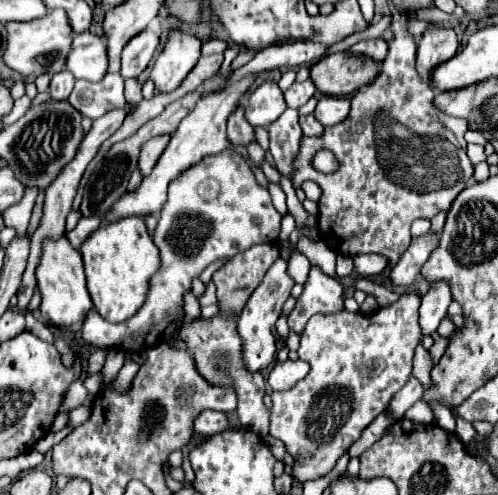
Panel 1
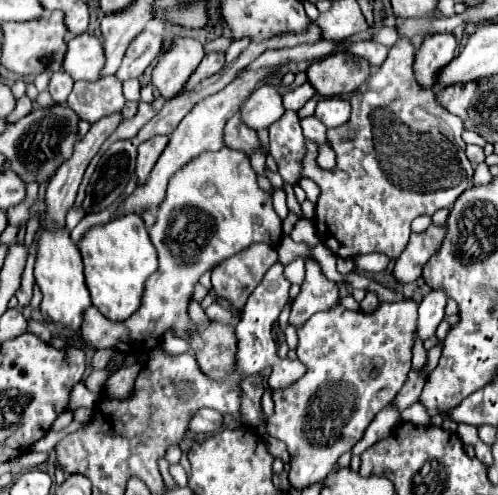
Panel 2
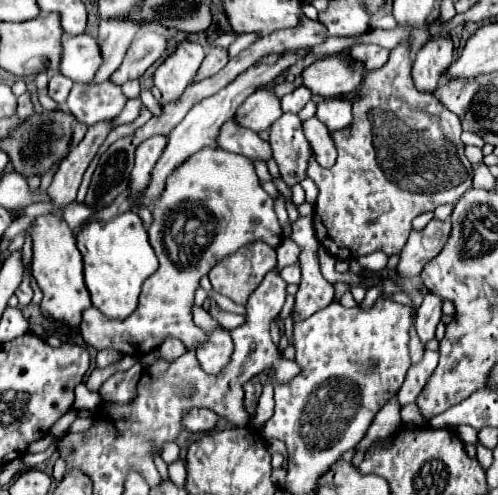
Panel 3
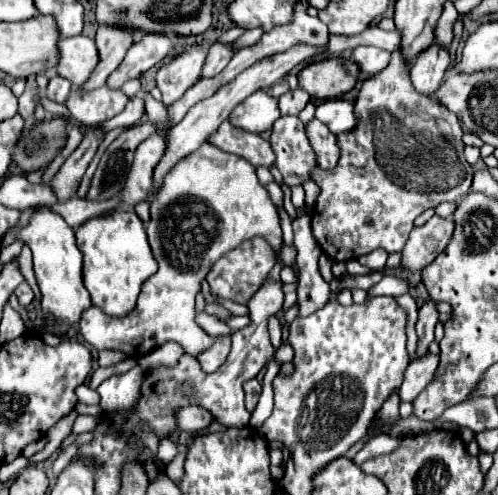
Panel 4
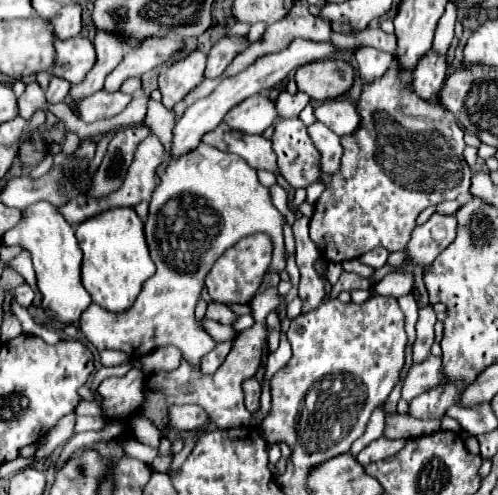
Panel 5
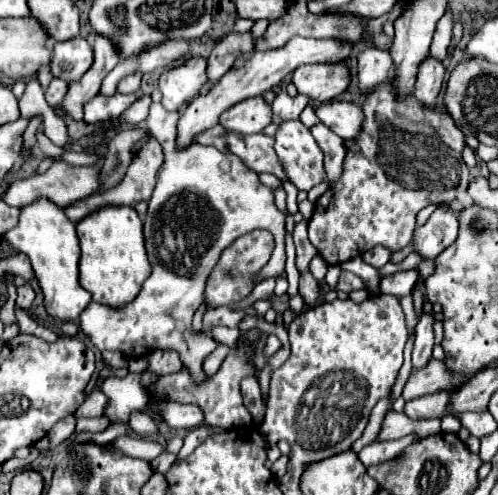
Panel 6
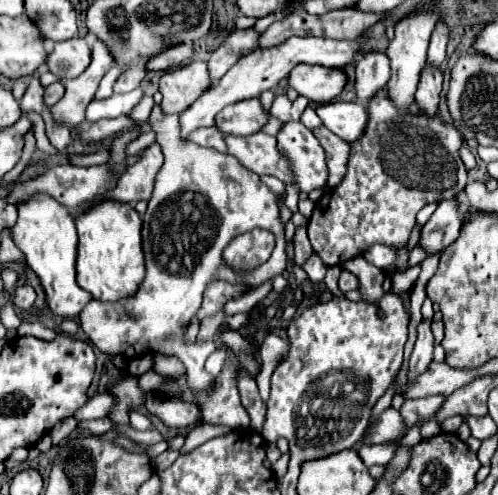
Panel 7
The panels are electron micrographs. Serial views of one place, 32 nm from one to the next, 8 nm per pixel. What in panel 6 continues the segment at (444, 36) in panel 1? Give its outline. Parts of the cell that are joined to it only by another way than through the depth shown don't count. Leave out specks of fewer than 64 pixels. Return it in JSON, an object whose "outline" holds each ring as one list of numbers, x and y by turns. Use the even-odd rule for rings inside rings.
{"outline":[[428,56,420,68,418,68,418,74,416,74,416,84,414,84,414,96,422,102,422,104,428,104,428,106,434,106,436,104,436,98,442,90,442,82,444,82,444,74,446,74,446,68,440,60]]}

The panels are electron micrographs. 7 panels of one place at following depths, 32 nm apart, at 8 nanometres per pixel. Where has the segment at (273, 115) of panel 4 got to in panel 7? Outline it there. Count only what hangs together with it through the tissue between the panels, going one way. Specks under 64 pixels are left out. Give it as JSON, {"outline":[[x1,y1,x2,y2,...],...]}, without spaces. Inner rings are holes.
{"outline":[[250,98,236,102,230,108,224,108,216,118,216,126,226,134,248,136,260,132,262,126,268,122,268,118,270,112,264,110,260,98]]}

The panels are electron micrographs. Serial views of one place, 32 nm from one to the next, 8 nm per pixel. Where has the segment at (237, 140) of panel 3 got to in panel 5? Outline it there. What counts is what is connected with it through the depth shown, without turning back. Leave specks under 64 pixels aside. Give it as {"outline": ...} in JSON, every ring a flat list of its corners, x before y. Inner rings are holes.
{"outline":[[220,124,216,130,204,136,204,142,212,144,214,148,222,152,232,152,244,158,256,170,260,168,270,170,270,172,278,170,272,142,260,134,244,134,244,132,232,130,228,124]]}

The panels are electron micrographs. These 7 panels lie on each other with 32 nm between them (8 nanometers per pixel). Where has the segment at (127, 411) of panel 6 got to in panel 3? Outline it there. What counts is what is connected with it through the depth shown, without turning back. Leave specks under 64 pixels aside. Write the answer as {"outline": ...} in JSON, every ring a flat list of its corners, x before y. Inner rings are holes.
{"outline":[[136,362,130,370,112,374,100,388,102,402,106,402,106,404,110,404,110,402,128,404,130,400,134,400,140,374,142,374,142,364,140,362]]}

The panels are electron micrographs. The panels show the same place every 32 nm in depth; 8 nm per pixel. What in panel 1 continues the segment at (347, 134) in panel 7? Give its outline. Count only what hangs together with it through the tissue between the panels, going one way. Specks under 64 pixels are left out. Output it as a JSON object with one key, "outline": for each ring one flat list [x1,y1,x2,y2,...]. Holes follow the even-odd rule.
{"outline":[[322,96,318,100,314,116,316,120,320,120,320,124,330,126,330,124,338,124,340,120,344,120,348,116,348,110,350,110,350,100]]}

